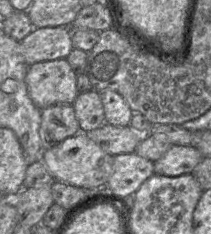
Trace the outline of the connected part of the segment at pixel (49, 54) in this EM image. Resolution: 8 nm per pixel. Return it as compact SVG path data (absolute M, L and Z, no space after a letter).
M72 27L34 28L21 42L28 66L56 59L66 59L73 49Z

